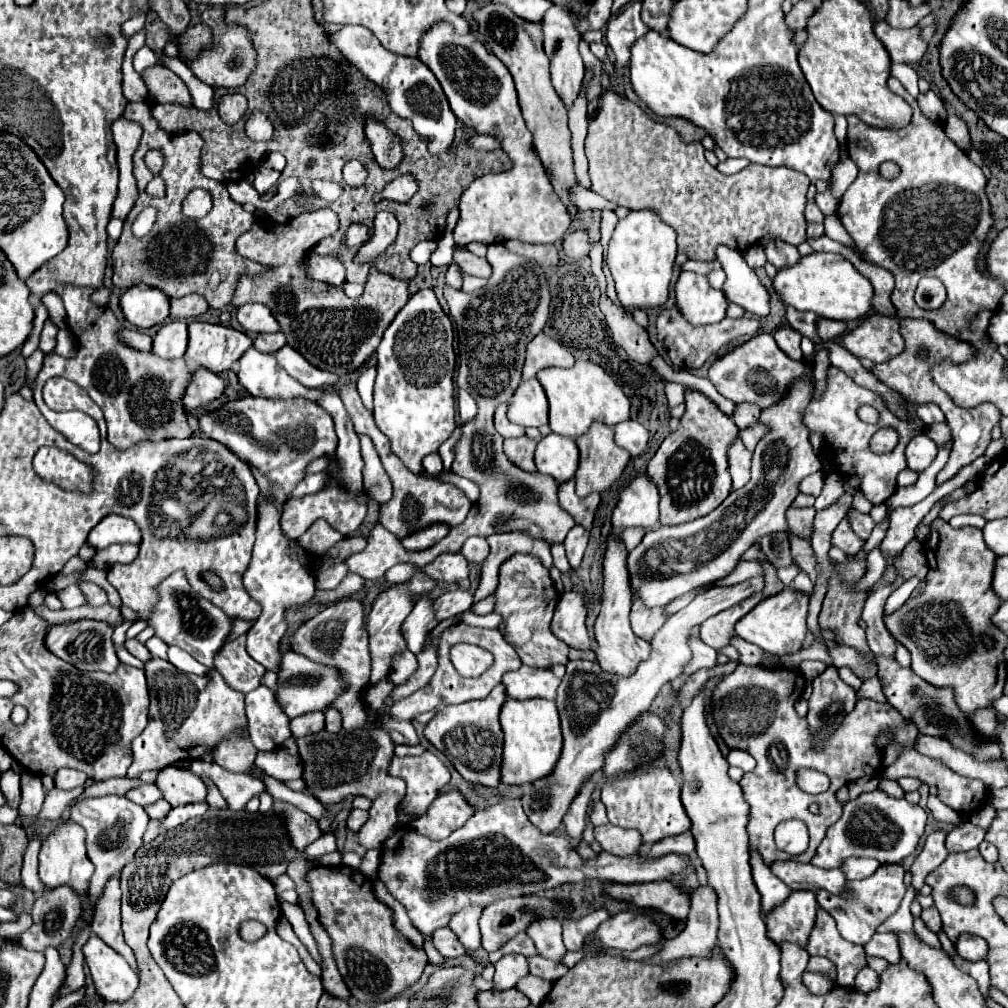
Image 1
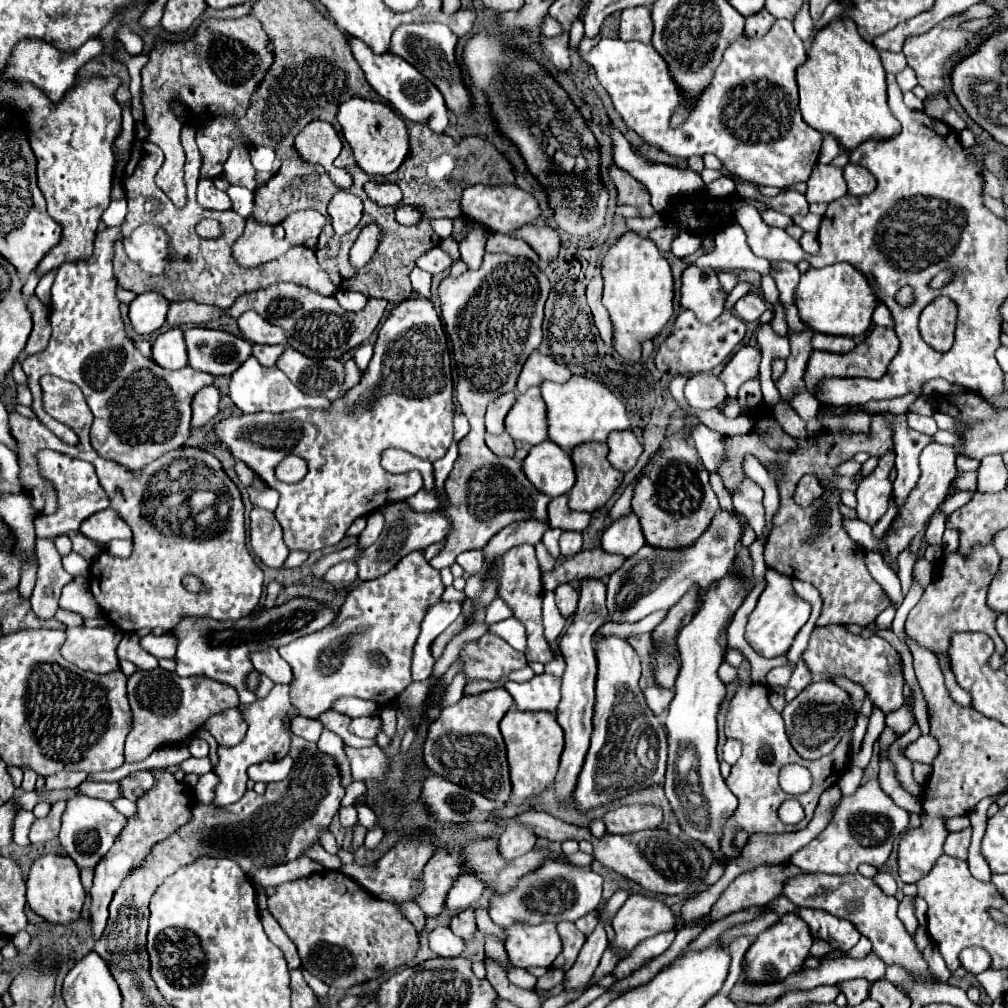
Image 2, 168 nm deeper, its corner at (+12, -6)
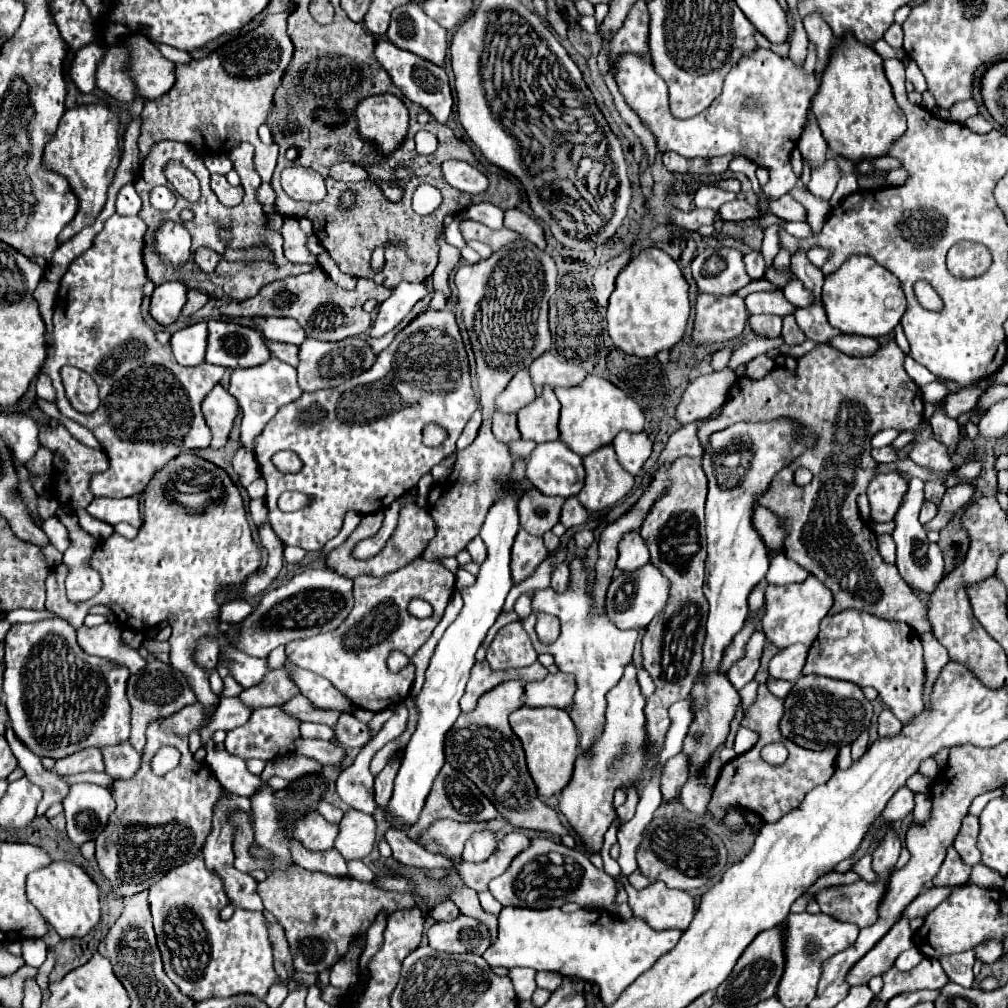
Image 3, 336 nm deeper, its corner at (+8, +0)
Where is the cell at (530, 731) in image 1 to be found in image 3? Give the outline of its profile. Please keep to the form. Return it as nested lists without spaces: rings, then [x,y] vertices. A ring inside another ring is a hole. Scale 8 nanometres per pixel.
[[[521,706],[509,716],[513,732],[519,736],[529,774],[537,786],[537,794],[543,798],[549,798],[565,788],[565,784],[571,778],[573,762],[579,754],[579,736],[575,730],[575,724],[571,722],[569,714],[561,708],[529,708]]]

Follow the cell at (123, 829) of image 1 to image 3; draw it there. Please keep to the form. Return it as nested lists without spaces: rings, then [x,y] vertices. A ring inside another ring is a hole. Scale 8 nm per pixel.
[[[81,782],[73,784],[67,798],[63,800],[67,834],[73,844],[81,846],[103,832],[111,812],[115,810],[115,800],[109,790],[97,784]]]

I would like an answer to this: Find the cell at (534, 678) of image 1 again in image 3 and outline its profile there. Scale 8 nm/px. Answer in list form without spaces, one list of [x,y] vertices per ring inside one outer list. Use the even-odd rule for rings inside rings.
[[[549,674],[539,682],[525,684],[525,704],[527,706],[555,706],[567,708],[573,702],[573,694],[577,690],[575,678],[571,674]]]

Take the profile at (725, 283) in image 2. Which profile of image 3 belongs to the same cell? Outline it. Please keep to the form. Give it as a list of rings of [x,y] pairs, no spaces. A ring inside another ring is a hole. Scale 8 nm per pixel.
[[[749,252],[749,254],[745,254],[743,262],[745,262],[745,268],[747,268],[747,276],[749,276],[751,280],[759,280],[759,278],[763,278],[765,262],[763,262],[761,252]]]

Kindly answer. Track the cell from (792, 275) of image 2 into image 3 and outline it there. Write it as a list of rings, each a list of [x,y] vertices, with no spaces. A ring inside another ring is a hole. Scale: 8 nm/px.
[[[791,276],[791,282],[783,288],[783,294],[785,294],[785,298],[787,298],[793,306],[799,306],[799,308],[801,308],[801,306],[807,306],[807,302],[813,300],[813,294],[803,288],[803,284],[799,282],[799,278],[793,278],[793,276]]]

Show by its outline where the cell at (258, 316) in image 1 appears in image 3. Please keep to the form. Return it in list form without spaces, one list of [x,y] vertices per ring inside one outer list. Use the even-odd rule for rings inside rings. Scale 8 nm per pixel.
[[[253,316],[255,328],[263,334],[267,340],[277,342],[289,342],[289,344],[301,344],[305,340],[303,328],[291,320],[291,318],[277,318],[277,316]]]

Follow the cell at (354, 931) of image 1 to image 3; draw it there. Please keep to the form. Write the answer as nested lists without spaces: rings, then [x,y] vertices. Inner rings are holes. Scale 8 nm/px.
[[[297,864],[291,866],[291,870],[287,870],[287,874],[275,872],[275,874],[269,874],[269,878],[265,882],[259,882],[259,896],[263,898],[265,910],[269,910],[279,920],[279,924],[285,928],[285,936],[291,946],[295,970],[311,972],[311,974],[319,974],[327,968],[333,968],[337,964],[337,960],[345,958],[345,954],[349,952],[349,948],[355,940],[361,940],[361,938],[365,940],[367,930],[379,912],[391,914],[389,910],[403,910],[403,906],[417,906],[415,898],[411,898],[411,894],[385,892],[385,890],[375,888],[371,882],[359,882],[351,876],[331,878],[331,874],[315,874],[315,872],[303,870]]]

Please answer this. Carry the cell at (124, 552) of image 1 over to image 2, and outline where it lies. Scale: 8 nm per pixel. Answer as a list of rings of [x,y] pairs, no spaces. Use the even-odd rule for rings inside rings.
[[[111,540],[111,542],[107,544],[107,552],[109,552],[111,556],[129,556],[131,548],[133,548],[131,540]]]

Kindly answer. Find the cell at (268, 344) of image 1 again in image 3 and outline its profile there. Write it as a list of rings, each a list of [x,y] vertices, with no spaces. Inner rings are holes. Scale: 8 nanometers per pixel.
[[[265,340],[265,346],[269,348],[269,352],[275,356],[275,358],[279,358],[279,360],[283,360],[283,362],[287,362],[287,364],[291,364],[291,366],[297,366],[297,346],[291,346],[291,344],[283,344],[283,342],[271,342],[271,340]]]

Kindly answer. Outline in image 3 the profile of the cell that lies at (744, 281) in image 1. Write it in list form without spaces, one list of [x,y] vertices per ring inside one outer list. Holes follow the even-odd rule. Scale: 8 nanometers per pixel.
[[[755,292],[745,298],[749,314],[777,314],[777,316],[787,316],[793,314],[795,306],[785,300],[783,292]]]

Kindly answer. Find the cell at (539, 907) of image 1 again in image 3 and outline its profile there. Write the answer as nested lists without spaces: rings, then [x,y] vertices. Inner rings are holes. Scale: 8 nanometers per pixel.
[[[441,902],[433,910],[429,910],[429,914],[435,920],[451,920],[451,918],[457,918],[461,912],[459,912],[459,908],[453,902]]]

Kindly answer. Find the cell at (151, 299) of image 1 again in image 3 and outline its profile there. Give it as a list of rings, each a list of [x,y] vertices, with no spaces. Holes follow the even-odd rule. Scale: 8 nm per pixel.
[[[165,282],[157,286],[155,292],[151,294],[151,306],[149,306],[149,314],[153,316],[153,320],[161,326],[173,324],[179,318],[181,308],[187,300],[185,294],[187,288],[179,282]]]

